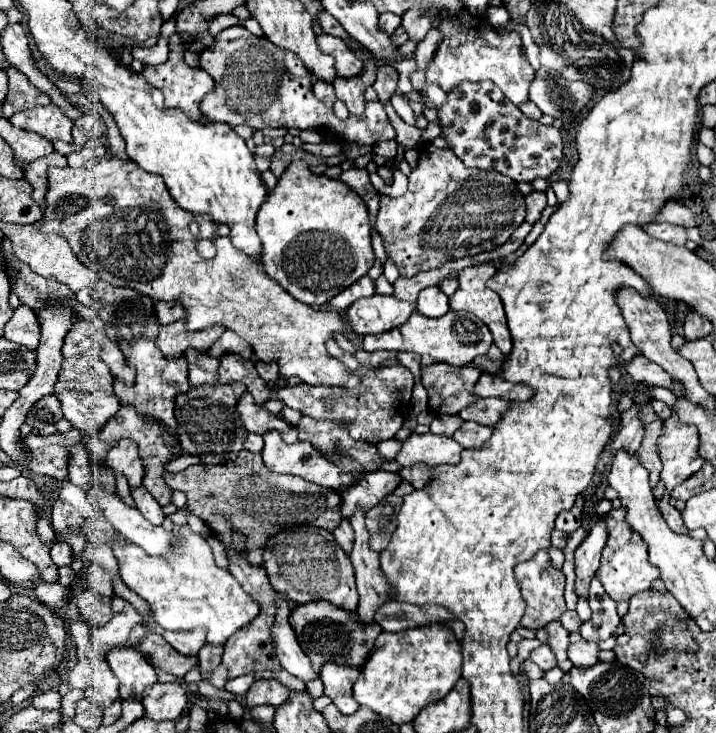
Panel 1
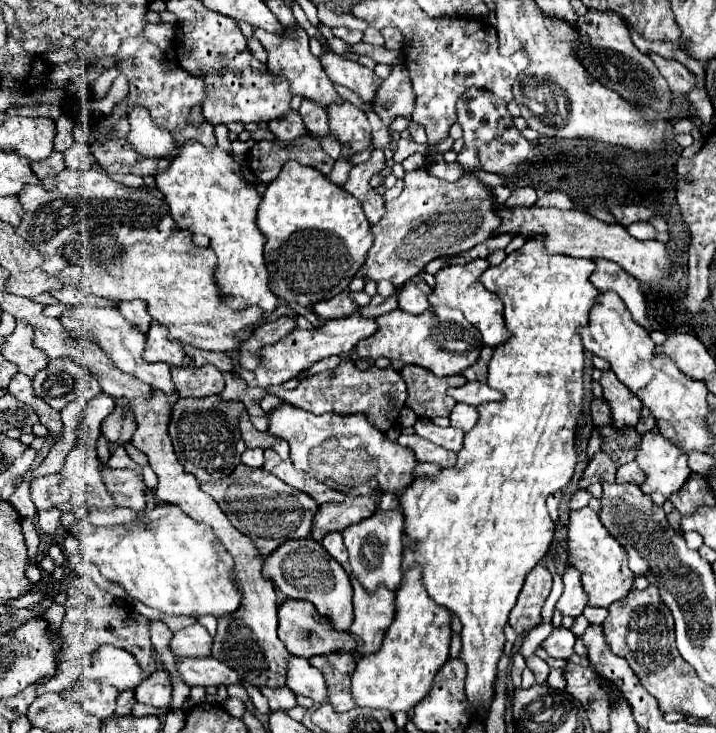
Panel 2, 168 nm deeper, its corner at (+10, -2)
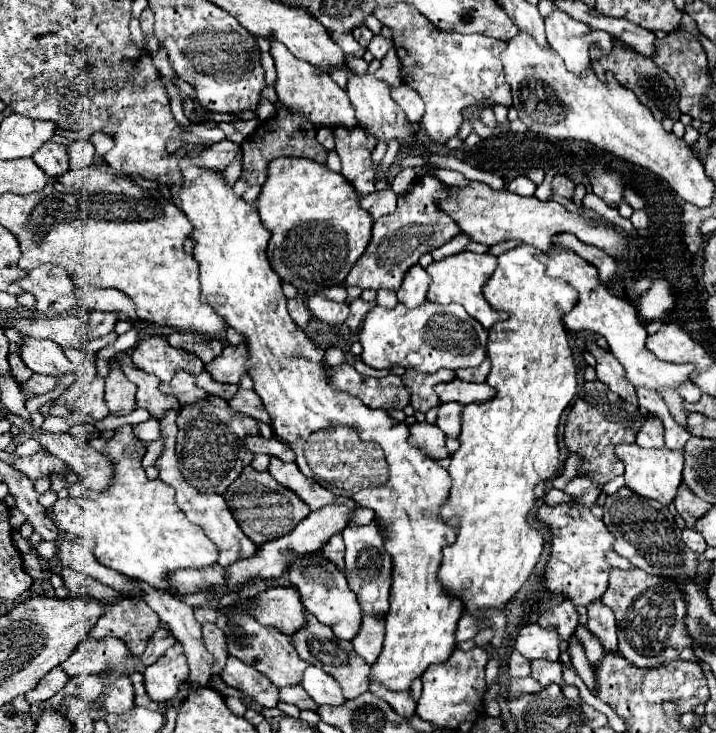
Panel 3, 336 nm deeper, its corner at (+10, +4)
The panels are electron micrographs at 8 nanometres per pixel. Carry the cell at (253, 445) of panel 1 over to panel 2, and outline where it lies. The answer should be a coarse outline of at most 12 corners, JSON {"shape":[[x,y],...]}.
{"shape":[[246,449],[242,463],[248,467],[264,465],[264,451]]}

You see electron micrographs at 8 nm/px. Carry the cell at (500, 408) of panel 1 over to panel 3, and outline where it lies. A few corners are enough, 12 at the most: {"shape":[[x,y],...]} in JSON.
{"shape":[[462,405],[438,407],[438,423],[448,437],[458,437],[462,427]]}

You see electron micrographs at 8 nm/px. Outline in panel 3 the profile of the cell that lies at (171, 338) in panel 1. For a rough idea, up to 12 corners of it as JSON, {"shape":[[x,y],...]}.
{"shape":[[164,335],[142,339],[138,369],[170,381],[178,369],[200,373],[196,355],[170,347]]}

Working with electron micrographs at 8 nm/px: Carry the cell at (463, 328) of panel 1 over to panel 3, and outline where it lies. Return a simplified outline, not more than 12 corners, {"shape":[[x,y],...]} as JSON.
{"shape":[[462,305],[374,307],[362,361],[478,367],[488,331]]}

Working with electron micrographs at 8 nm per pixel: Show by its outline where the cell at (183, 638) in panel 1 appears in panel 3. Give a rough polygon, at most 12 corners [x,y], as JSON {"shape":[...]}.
{"shape":[[214,623],[202,625],[206,651],[214,657],[212,677],[228,659],[224,633]]}

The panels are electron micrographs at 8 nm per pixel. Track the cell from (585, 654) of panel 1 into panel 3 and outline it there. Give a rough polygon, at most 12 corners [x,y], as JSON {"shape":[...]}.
{"shape":[[530,623],[518,633],[516,651],[526,659],[558,661],[560,637]]}

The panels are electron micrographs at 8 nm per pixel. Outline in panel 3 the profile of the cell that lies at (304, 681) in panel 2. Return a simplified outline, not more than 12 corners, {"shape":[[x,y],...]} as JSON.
{"shape":[[310,665],[300,681],[318,705],[340,705],[340,685]]}

